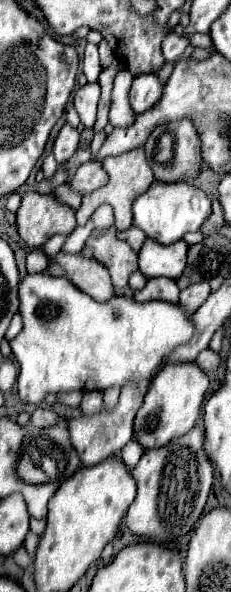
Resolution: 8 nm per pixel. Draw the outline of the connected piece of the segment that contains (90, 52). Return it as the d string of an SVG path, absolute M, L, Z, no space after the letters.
M87 44L85 48L85 58L83 58L83 72L89 82L97 82L99 72L101 72L101 62L99 62L99 52L97 44Z

